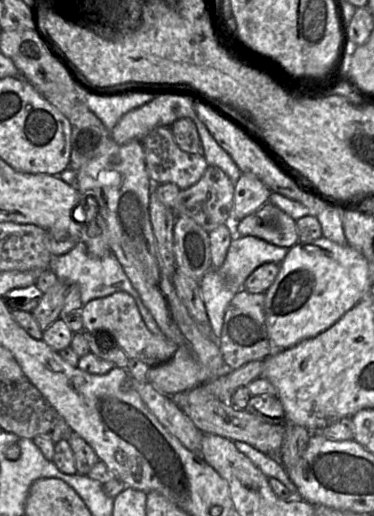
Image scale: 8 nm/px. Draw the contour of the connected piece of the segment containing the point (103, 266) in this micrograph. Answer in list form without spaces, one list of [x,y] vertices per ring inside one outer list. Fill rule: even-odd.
[[[78,243],[68,253],[51,257],[48,269],[57,276],[59,281],[67,285],[76,284],[79,286],[83,306],[93,299],[104,298],[117,292],[127,293],[134,299],[142,320],[148,330],[156,336],[163,336],[151,313],[144,306],[139,294],[131,285],[131,282],[125,274],[122,266],[112,254],[102,258],[95,258],[88,254],[83,243]]]

